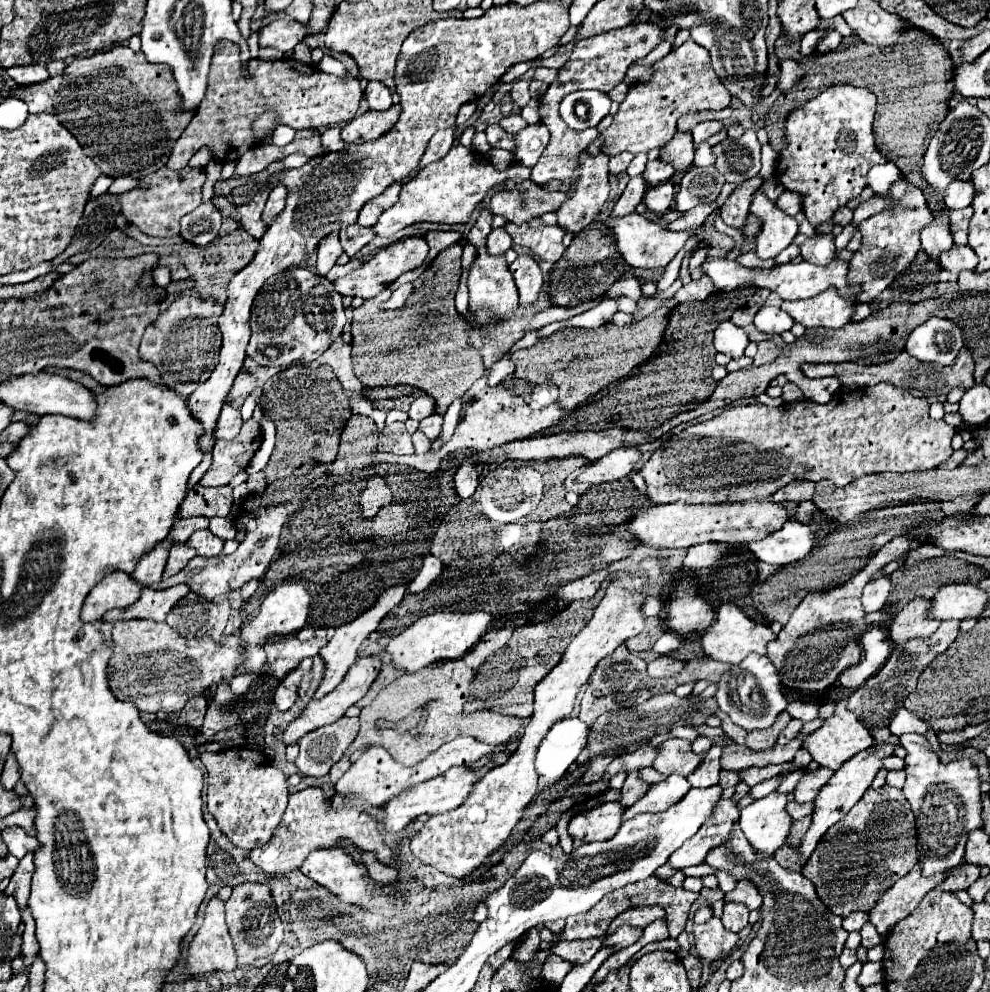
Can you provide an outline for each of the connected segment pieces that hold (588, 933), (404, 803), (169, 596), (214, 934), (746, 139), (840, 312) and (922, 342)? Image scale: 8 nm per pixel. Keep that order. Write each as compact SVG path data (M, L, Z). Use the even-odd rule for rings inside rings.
M648 877L644 881L638 881L638 883L632 883L632 885L626 885L614 893L608 893L602 901L598 901L598 905L594 905L590 911L586 913L580 913L580 915L574 915L574 917L568 917L566 919L566 927L564 927L564 933L560 937L554 937L554 933L550 929L540 929L540 939L544 941L556 941L556 939L594 939L594 937L602 937L612 919L616 915L620 915L622 911L630 909L630 907L638 907L638 905L660 905L666 909L666 915L668 915L668 931L669 937L676 939L682 931L684 931L684 925L686 925L686 919L688 919L688 913L690 913L690 907L692 903L698 899L698 893L690 893L682 887L672 887L664 881L658 881L656 877Z
M452 767L450 771L446 771L444 775L436 777L436 779L430 779L426 783L420 783L416 785L414 789L402 793L402 797L396 797L394 801L390 801L386 805L386 821L384 821L384 827L388 833L396 833L400 831L402 827L406 827L410 821L422 817L422 815L438 815L438 813L448 813L456 807L460 807L466 797L472 793L472 787L474 783L478 781L480 777L474 775L474 769L472 767Z
M176 585L166 591L154 591L154 589L142 589L140 599L132 603L126 609L112 609L104 613L102 621L114 623L114 621L130 621L130 619L150 619L150 621L166 621L166 615L170 609L188 595L190 589L186 585Z
M212 897L208 901L204 925L190 943L190 957L186 969L190 971L190 975L236 969L236 953L224 921L224 903L218 897Z
M746 131L736 141L722 141L714 147L716 167L730 183L742 183L760 173L760 143L756 131Z
M830 287L806 301L784 301L782 309L804 327L838 329L852 319L856 301L842 297L836 287Z
M932 317L910 333L906 351L918 361L950 365L962 345L962 331L952 319Z

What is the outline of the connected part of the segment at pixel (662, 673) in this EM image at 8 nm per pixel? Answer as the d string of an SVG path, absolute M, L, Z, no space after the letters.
M658 657L648 663L650 677L672 677L684 669L684 663L674 657Z

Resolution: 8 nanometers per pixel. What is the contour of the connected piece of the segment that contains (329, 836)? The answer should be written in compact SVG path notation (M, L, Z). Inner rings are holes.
M308 787L304 791L290 795L288 807L286 807L282 821L280 821L278 829L274 831L272 839L262 847L252 849L250 859L254 865L258 865L262 871L266 871L270 875L286 875L294 869L300 869L310 851L338 847L338 843L342 839L348 839L360 851L376 853L380 863L400 869L400 865L396 861L398 851L390 849L384 843L384 837L378 831L378 821L374 817L370 817L366 811L362 811L360 807L332 807L330 799L324 795L324 791L320 787Z

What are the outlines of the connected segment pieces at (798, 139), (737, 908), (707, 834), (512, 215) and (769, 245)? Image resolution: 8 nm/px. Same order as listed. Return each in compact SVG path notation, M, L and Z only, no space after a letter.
M838 85L824 89L818 97L788 115L784 123L788 147L780 153L774 177L788 191L798 191L804 197L804 215L812 225L830 219L836 209L860 197L870 167L888 161L874 145L874 113L876 95L872 91Z
M726 901L724 903L724 913L722 913L722 923L728 931L738 933L748 925L748 913L750 913L750 909L746 905Z
M722 799L718 803L718 809L714 811L714 817L702 825L702 829L690 837L680 849L676 849L670 855L670 865L674 869L682 869L688 865L702 865L706 861L706 855L710 849L726 843L730 839L730 833L734 829L734 823L740 817L738 801L734 799Z
M522 183L518 189L506 193L494 193L490 201L490 211L494 215L502 215L512 223L524 223L532 217L540 217L544 213L558 211L558 207L568 199L564 191L546 191L536 183Z
M760 189L752 197L750 211L762 219L762 231L756 239L756 255L760 259L774 259L794 241L798 223L794 217L772 205Z

